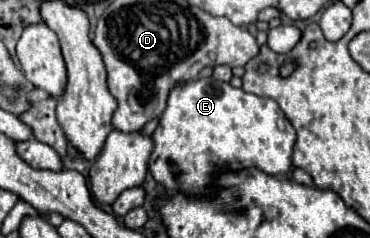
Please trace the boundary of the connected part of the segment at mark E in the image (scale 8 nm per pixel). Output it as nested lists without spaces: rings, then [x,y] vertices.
[[[213,77],[195,79],[171,91],[167,109],[153,131],[155,149],[149,171],[169,195],[179,191],[193,199],[211,197],[217,193],[215,181],[223,171],[257,167],[267,175],[285,175],[291,169],[295,139],[293,125],[273,99],[245,93]]]

